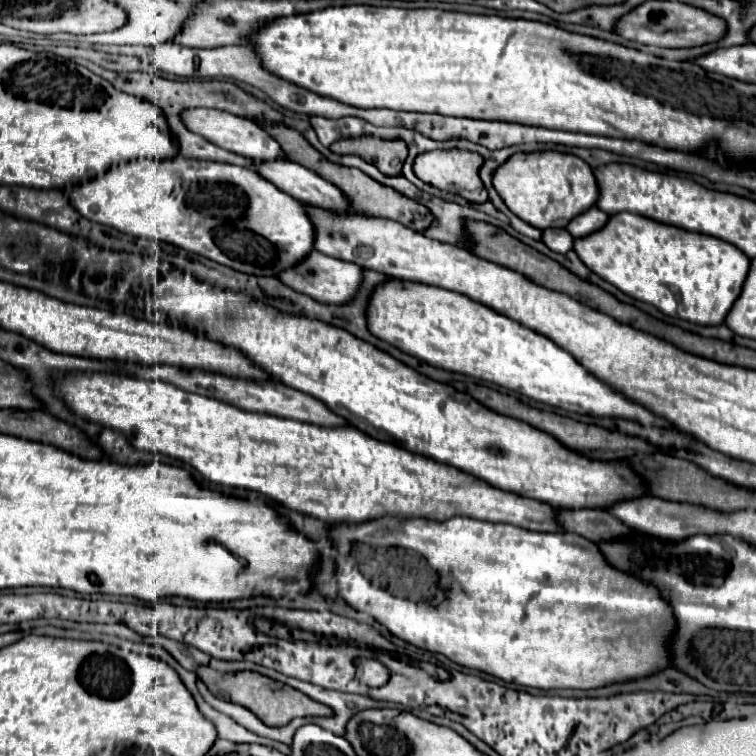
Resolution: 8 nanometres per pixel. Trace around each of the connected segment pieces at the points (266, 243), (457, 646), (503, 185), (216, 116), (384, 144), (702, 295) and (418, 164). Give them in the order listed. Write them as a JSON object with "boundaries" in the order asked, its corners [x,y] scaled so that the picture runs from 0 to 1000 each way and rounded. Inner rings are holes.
{"boundaries":[[[[237,206],[226,214],[168,214],[152,220],[144,230],[128,235],[128,241],[118,241],[118,246],[91,251],[91,262],[97,262],[97,272],[102,272],[102,278],[123,294],[155,302],[171,312],[216,317],[247,333],[337,365],[364,365],[393,352],[411,336],[417,323],[417,299],[396,265],[372,254],[337,225],[292,214],[250,214]]],[[[507,683],[475,693],[440,693],[438,712],[446,730],[446,783],[464,804],[493,815],[520,841],[552,857],[589,865],[615,884],[713,913],[776,913],[848,897],[885,881],[885,868],[880,865],[885,807],[869,791],[869,780],[811,754],[795,738],[790,722],[763,706],[702,704],[676,693],[652,693],[618,683],[599,683],[586,690]],[[517,722],[546,728],[565,741],[578,762],[575,775],[581,783],[573,788],[575,794],[544,796],[501,778],[499,762],[515,765],[507,733],[515,733]],[[499,728],[507,735],[504,749],[496,743]]],[[[742,201],[679,204],[652,230],[652,246],[679,283],[713,304],[747,302],[761,286],[790,272],[792,265],[792,243],[782,220],[758,204]]],[[[255,143],[247,146],[247,151],[242,153],[245,167],[250,167],[250,172],[255,172],[258,177],[274,183],[276,188],[311,201],[316,206],[324,209],[335,209],[335,212],[345,212],[345,214],[358,214],[358,212],[374,212],[377,204],[372,198],[372,193],[364,188],[361,180],[356,180],[340,161],[329,159],[329,156],[319,156],[295,146],[279,146],[279,143]]],[[[459,183],[443,188],[438,198],[448,206],[470,204],[483,214],[496,217],[509,233],[530,233],[533,214],[538,209],[538,190],[530,185],[501,185],[501,183]]],[[[813,283],[806,288],[806,299],[795,304],[795,310],[784,310],[779,315],[761,317],[763,339],[795,368],[816,378],[821,386],[832,389],[840,397],[851,397],[864,402],[882,418],[898,418],[901,423],[925,429],[925,431],[951,431],[959,426],[970,399],[978,394],[983,373],[991,360],[991,341],[980,336],[978,328],[970,323],[925,310],[925,307],[906,307],[903,302],[890,302],[866,291],[856,291],[845,283]]],[[[573,198],[573,201],[562,201],[554,204],[549,212],[549,233],[557,235],[560,241],[589,251],[589,254],[599,254],[610,262],[615,262],[623,270],[639,270],[647,265],[644,251],[634,235],[634,225],[639,220],[639,206],[628,204],[628,201],[612,201],[612,198]]]]}

